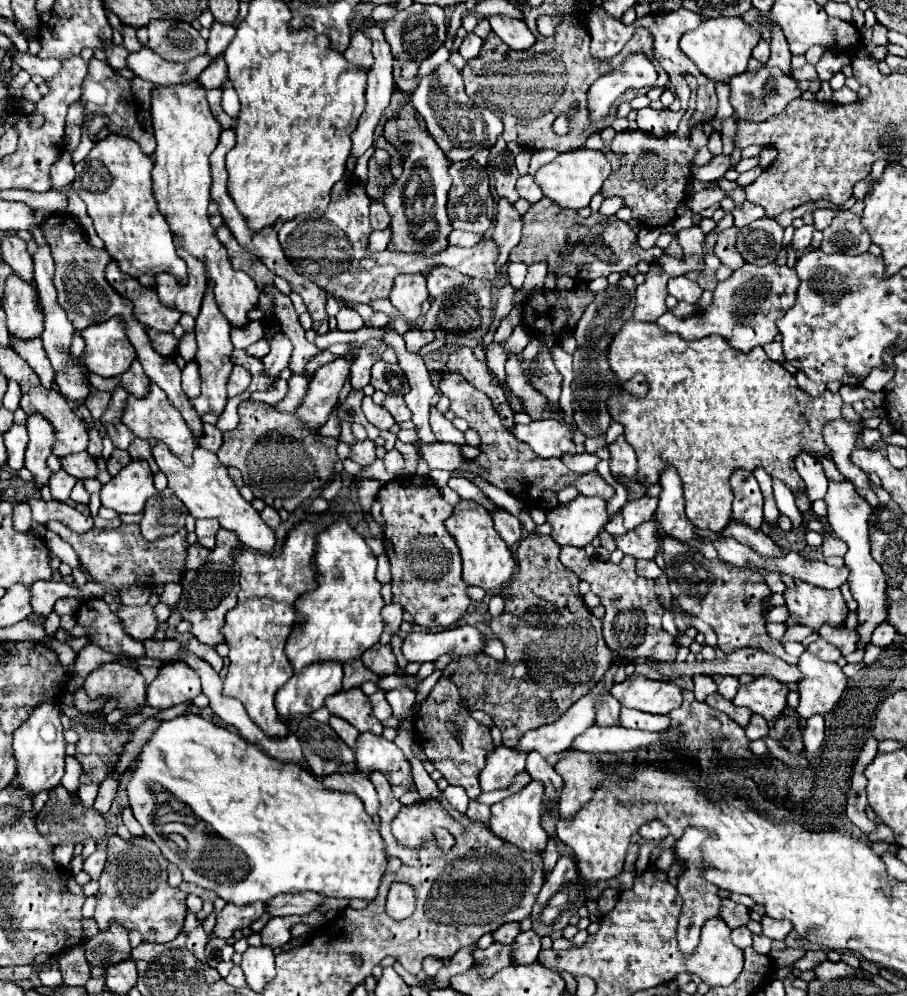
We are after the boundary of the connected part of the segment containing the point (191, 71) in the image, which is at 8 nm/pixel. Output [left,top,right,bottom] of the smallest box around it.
[128,49,210,87]

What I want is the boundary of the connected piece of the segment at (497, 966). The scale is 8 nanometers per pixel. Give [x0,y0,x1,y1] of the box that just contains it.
[476,943,510,979]

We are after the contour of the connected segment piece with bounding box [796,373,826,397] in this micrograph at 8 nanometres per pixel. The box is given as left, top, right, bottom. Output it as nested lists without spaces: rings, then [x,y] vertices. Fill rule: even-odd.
[[[802,373],[796,375],[796,383],[798,383],[798,387],[800,387],[804,393],[808,393],[810,397],[818,397],[818,395],[822,395],[822,393],[826,391],[826,385],[822,385],[822,383],[810,383],[810,381],[806,379],[806,375],[802,375]]]

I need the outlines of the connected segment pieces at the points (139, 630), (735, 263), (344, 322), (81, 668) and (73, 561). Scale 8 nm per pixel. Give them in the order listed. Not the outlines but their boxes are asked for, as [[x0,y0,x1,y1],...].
[[118,605,158,639],[716,227,744,271],[336,307,364,331],[74,643,118,677],[46,533,82,569]]

